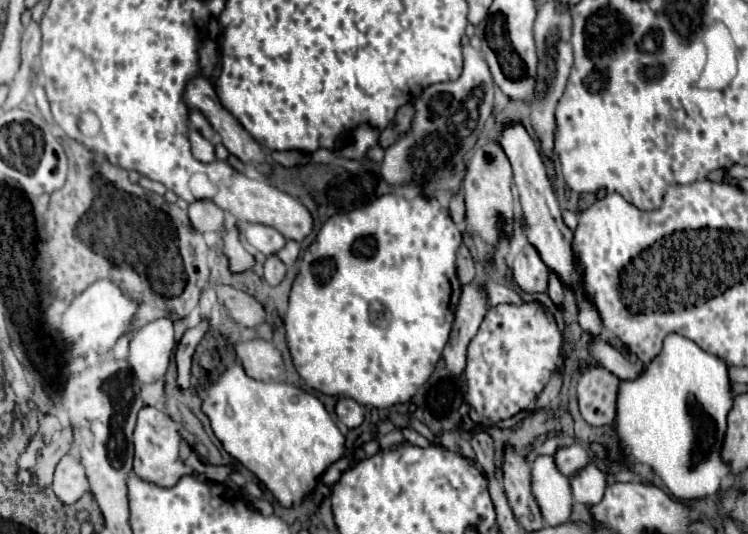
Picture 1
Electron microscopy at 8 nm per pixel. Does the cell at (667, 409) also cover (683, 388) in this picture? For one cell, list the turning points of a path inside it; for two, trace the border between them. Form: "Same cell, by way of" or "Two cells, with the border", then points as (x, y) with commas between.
Same cell, by way of (675, 400)

